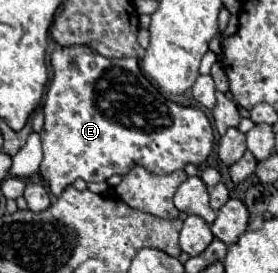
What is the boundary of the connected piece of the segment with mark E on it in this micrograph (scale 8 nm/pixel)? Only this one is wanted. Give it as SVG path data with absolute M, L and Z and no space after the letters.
M89 46L57 48L51 54L53 80L45 96L45 126L41 130L43 162L41 176L49 190L61 196L65 186L79 178L85 182L105 182L109 176L125 176L133 166L143 166L153 174L169 174L187 164L201 166L213 150L213 130L207 116L197 108L185 108L165 100L159 90L141 74L137 58L105 58Z

